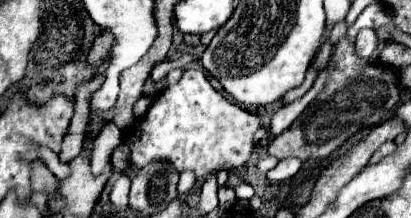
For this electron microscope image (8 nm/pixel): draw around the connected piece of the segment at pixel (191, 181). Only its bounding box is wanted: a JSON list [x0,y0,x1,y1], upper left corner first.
[177,171,195,195]

